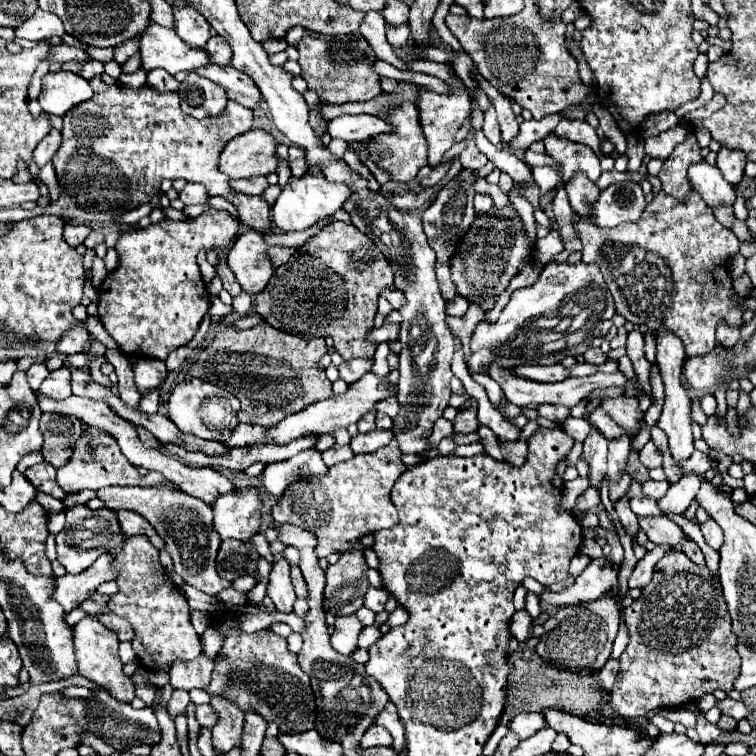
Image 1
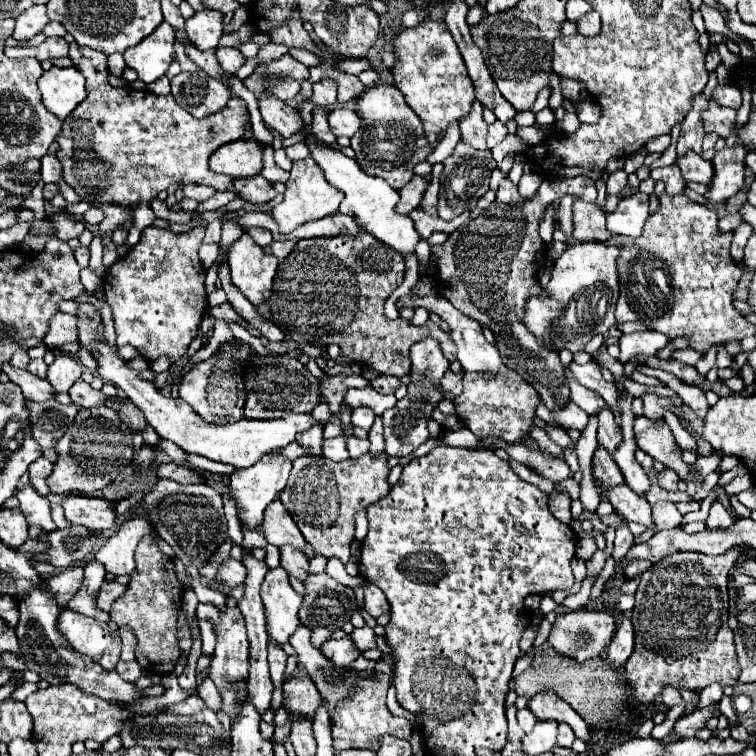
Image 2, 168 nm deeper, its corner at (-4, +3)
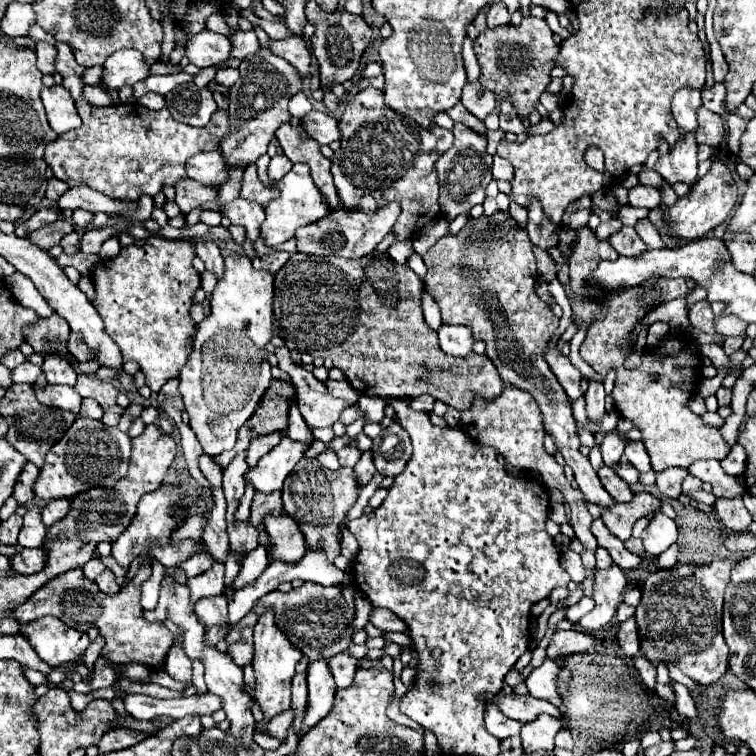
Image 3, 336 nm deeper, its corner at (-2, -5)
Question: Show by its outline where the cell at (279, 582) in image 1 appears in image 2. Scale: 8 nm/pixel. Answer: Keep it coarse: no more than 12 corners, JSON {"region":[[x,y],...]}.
{"region":[[270,569],[260,595],[268,635],[286,643],[298,627],[302,595],[288,571]]}

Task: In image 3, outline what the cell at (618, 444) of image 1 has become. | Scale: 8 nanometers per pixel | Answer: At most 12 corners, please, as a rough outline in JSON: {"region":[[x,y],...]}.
{"region":[[588,379],[586,411],[592,421],[604,417],[604,387]]}

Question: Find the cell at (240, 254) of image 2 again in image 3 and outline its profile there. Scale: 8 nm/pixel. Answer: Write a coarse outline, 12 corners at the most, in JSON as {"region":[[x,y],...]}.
{"region":[[248,257],[196,325],[180,393],[206,455],[270,387],[274,277]]}

